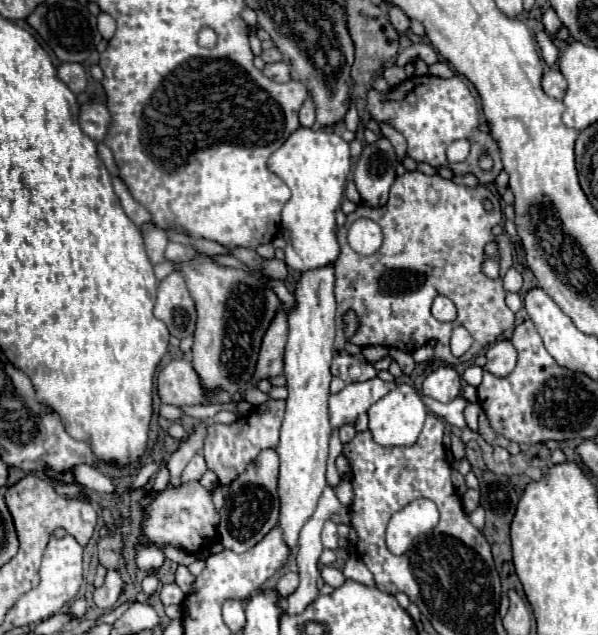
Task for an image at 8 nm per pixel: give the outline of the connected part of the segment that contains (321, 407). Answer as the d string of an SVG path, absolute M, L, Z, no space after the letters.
M333 264L313 268L301 274L295 286L295 306L287 312L289 336L285 344L285 378L287 378L287 410L281 426L281 440L277 446L281 458L279 472L279 528L283 542L293 550L299 542L299 532L317 508L317 502L327 486L327 458L329 458L329 382L331 358L335 340L335 270Z

